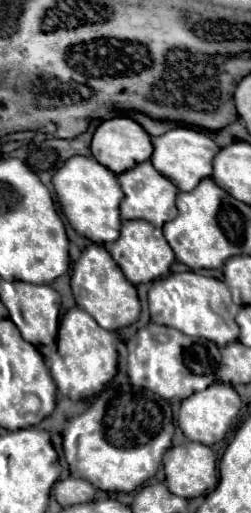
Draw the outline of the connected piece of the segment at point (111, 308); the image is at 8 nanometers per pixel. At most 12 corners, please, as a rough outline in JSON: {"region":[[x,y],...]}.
{"region":[[91,243],[73,265],[77,307],[103,329],[139,319],[135,285]]}

